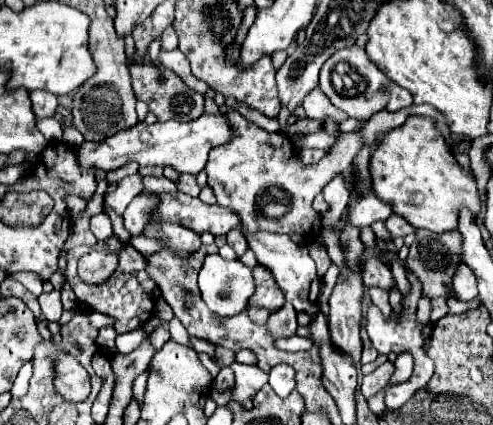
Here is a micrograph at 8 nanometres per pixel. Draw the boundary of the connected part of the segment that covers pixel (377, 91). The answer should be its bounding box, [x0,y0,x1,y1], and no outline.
[319,46,391,120]

